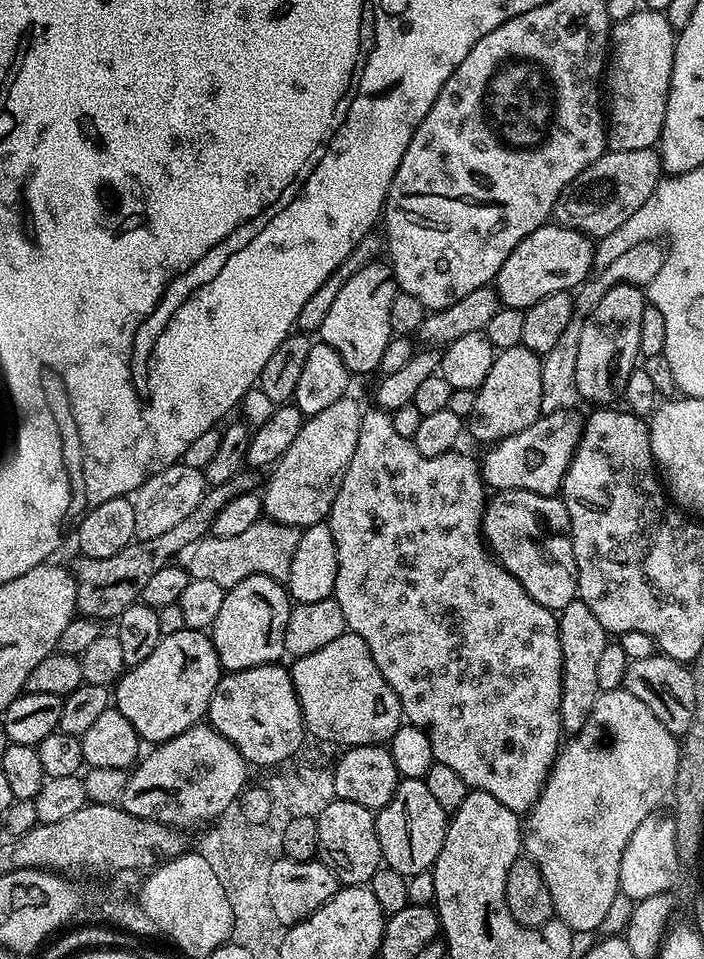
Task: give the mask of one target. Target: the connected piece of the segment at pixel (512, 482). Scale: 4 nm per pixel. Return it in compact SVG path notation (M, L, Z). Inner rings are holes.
M567 408L556 413L541 415L526 430L497 440L482 459L482 475L485 485L492 490L530 490L543 496L557 495L564 487L564 479L570 470L570 462L576 457L580 435L584 432L582 416Z

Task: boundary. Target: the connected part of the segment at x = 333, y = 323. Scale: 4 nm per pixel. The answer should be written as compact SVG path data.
M373 262L362 266L345 282L342 290L338 290L338 298L334 298L334 303L330 306L330 314L326 314L326 318L322 318L322 326L318 333L319 339L336 351L338 358L342 358L342 362L352 374L356 374L356 372L375 373L382 362L382 353L385 352L386 346L393 338L389 325L390 308L397 296L398 285L391 267L387 263L380 263Z

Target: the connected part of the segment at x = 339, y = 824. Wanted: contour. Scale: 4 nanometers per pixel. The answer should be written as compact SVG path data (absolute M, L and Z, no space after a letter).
M333 799L316 816L318 826L318 858L335 874L336 879L344 886L364 886L374 878L374 874L382 867L382 857L376 833L376 818L371 808L358 806L358 802L346 802Z

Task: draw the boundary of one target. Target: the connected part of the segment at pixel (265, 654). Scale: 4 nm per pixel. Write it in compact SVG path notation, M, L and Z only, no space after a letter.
M266 574L242 578L242 582L227 589L218 609L218 618L214 618L210 629L221 669L229 673L277 663L285 655L286 622L290 618L292 605L287 587Z

